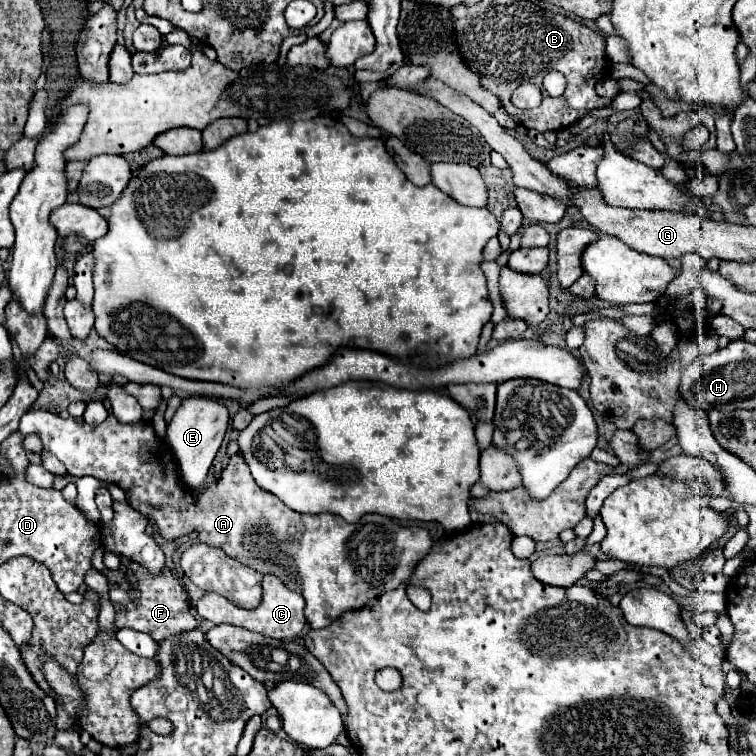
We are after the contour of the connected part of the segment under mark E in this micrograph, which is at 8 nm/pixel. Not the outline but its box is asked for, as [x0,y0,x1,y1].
[166,396,230,492]

